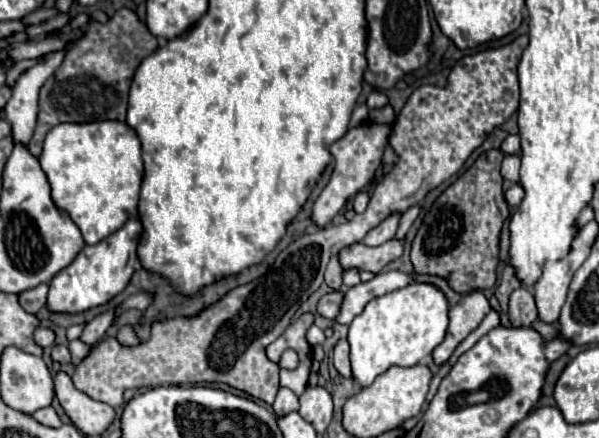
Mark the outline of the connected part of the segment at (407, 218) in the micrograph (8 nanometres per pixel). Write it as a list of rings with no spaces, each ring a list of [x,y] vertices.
[[[415,205],[415,207],[407,209],[407,211],[401,215],[401,221],[399,221],[399,229],[397,229],[397,233],[395,233],[395,237],[393,237],[393,239],[403,239],[403,237],[405,237],[407,229],[409,229],[409,227],[411,227],[411,223],[415,221],[417,213],[419,213],[419,207]]]

